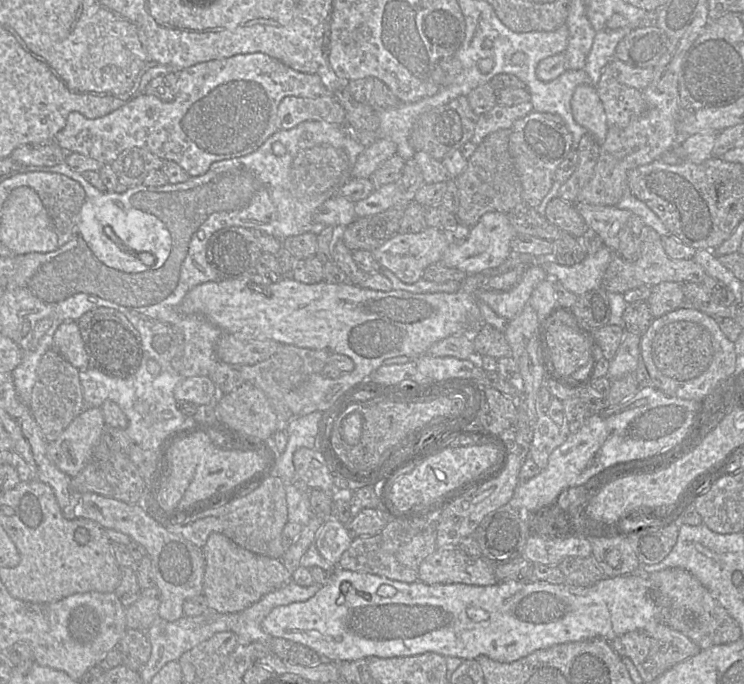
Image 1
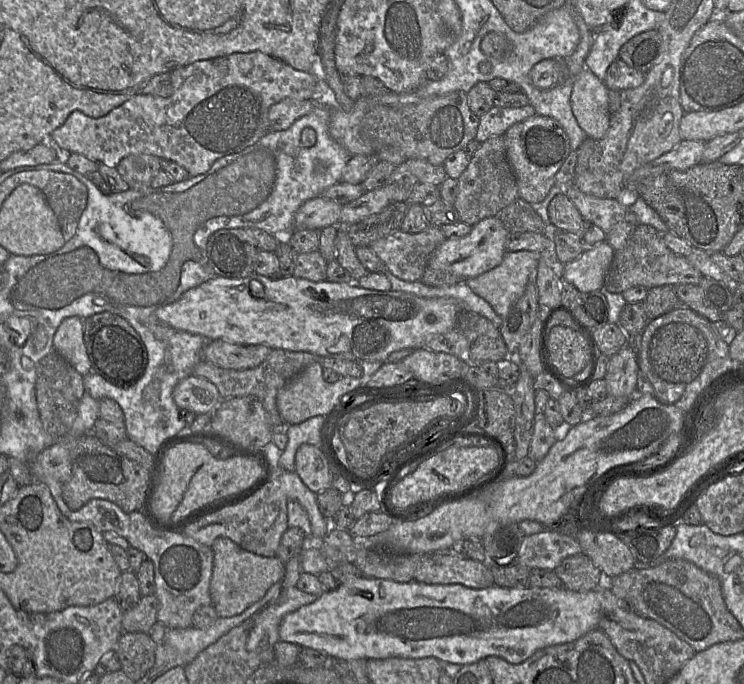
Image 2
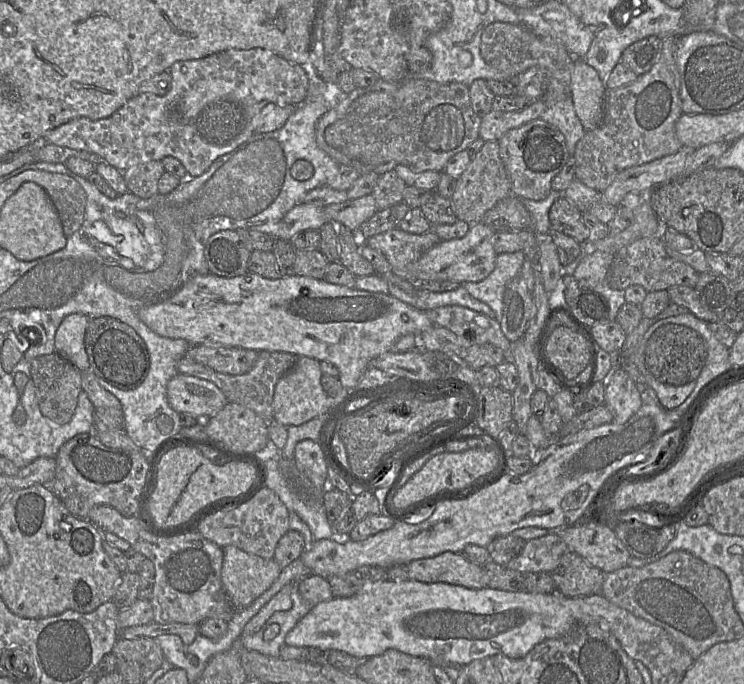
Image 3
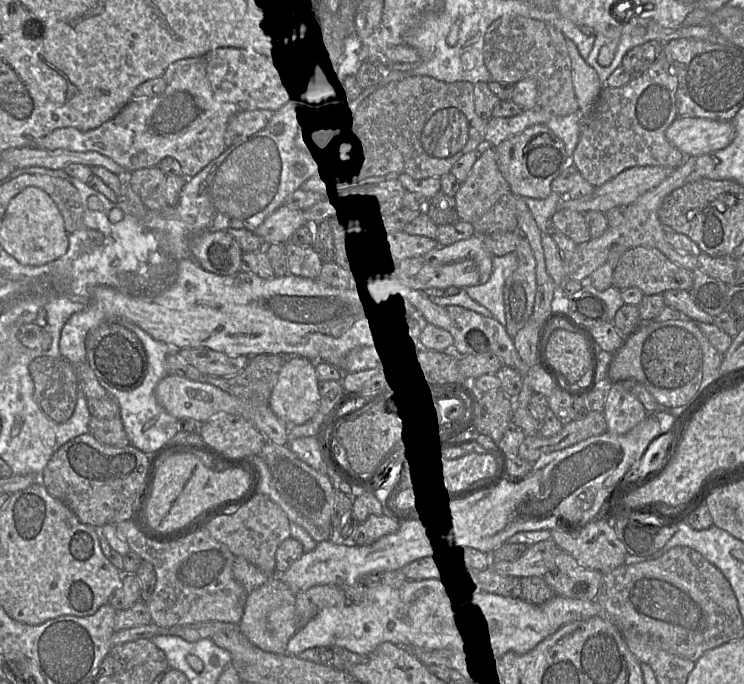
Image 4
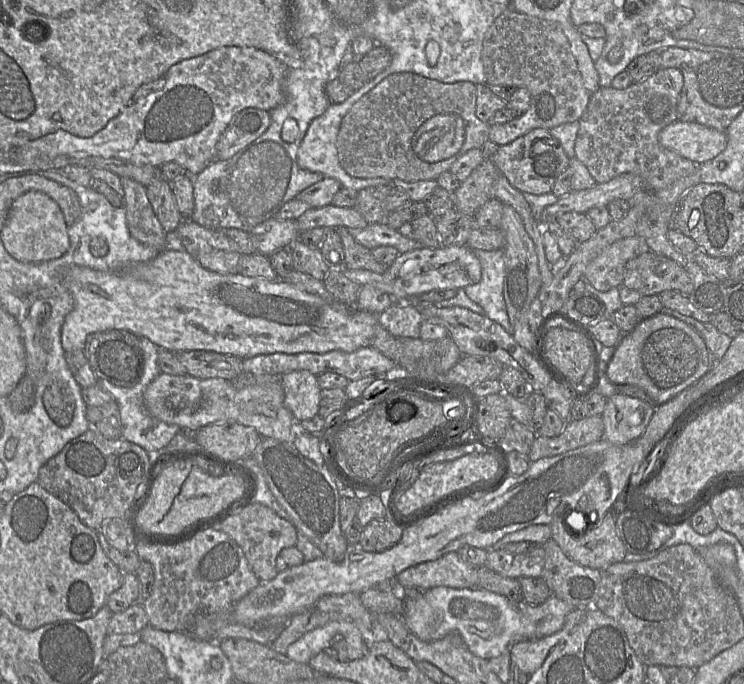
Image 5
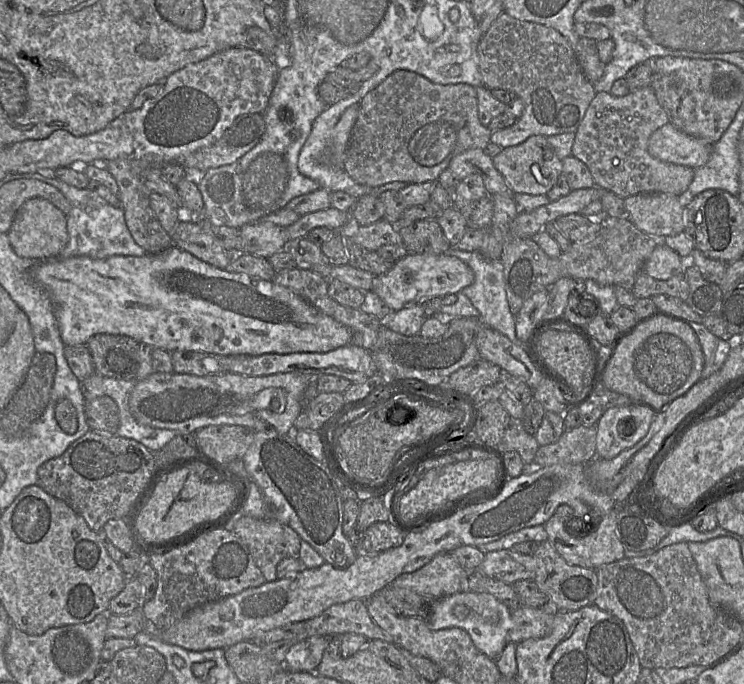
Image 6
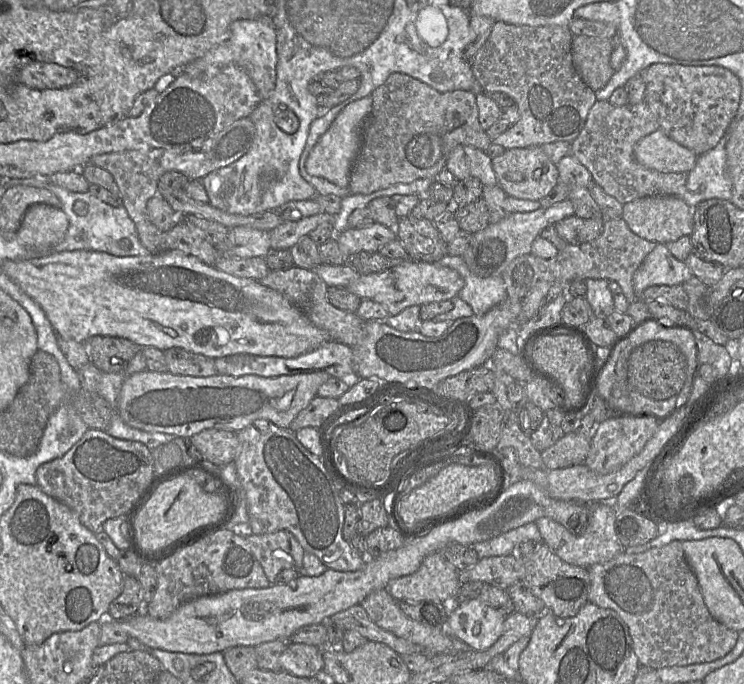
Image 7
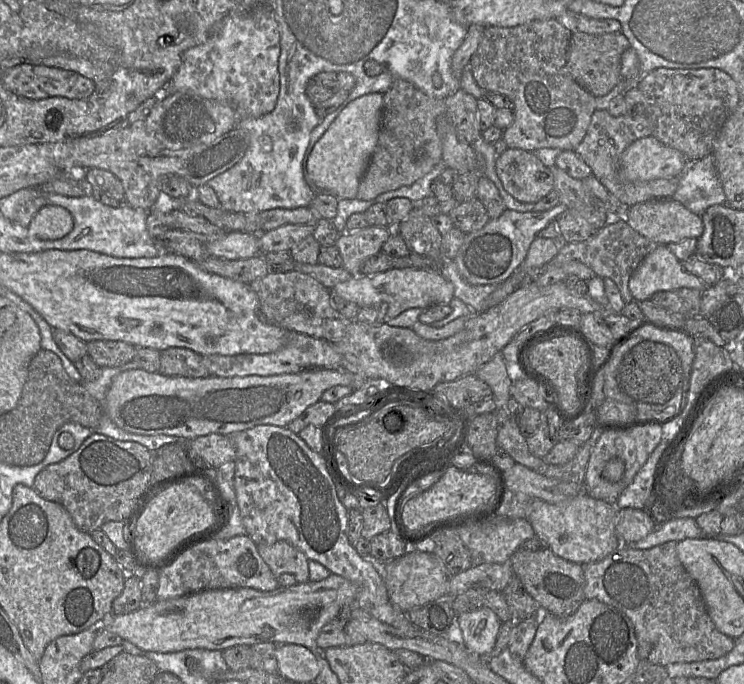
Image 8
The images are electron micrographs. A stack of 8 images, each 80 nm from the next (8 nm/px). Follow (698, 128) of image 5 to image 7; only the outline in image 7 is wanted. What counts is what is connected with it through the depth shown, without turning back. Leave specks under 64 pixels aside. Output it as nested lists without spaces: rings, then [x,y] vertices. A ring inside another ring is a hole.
[[[660,128],[638,141],[634,157],[641,165],[665,173],[688,173],[698,159],[692,150],[669,138]]]

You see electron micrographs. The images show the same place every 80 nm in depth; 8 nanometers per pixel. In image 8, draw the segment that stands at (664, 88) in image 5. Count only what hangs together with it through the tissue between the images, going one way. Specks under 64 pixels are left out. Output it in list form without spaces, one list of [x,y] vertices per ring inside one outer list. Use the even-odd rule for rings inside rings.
[[[596,109],[592,115],[587,132],[582,142],[575,149],[575,152],[591,168],[592,174],[604,185],[622,207],[630,207],[654,199],[672,198],[678,186],[677,178],[629,182],[622,179],[619,172],[620,159],[623,152],[634,141],[651,136],[652,134],[653,126],[647,114],[637,116],[624,114],[615,117],[608,110]]]

